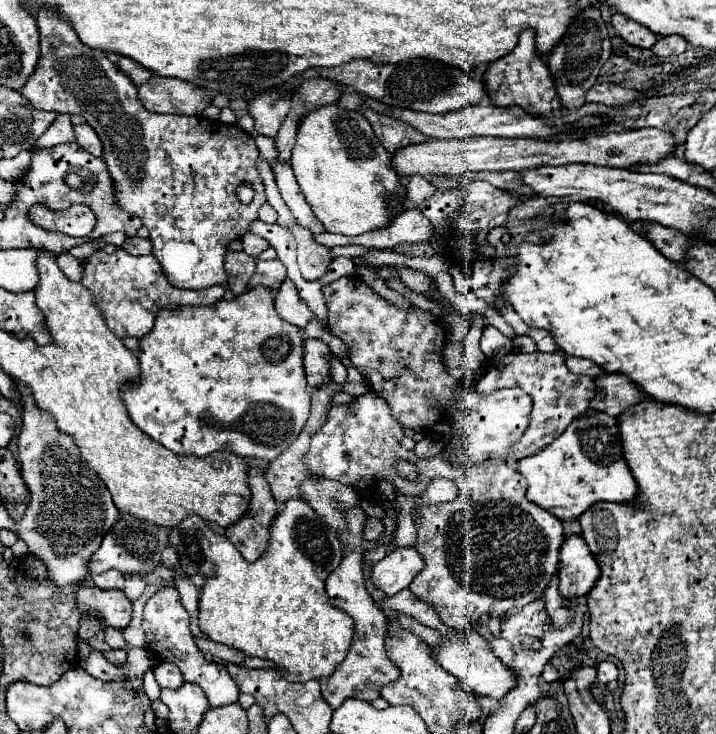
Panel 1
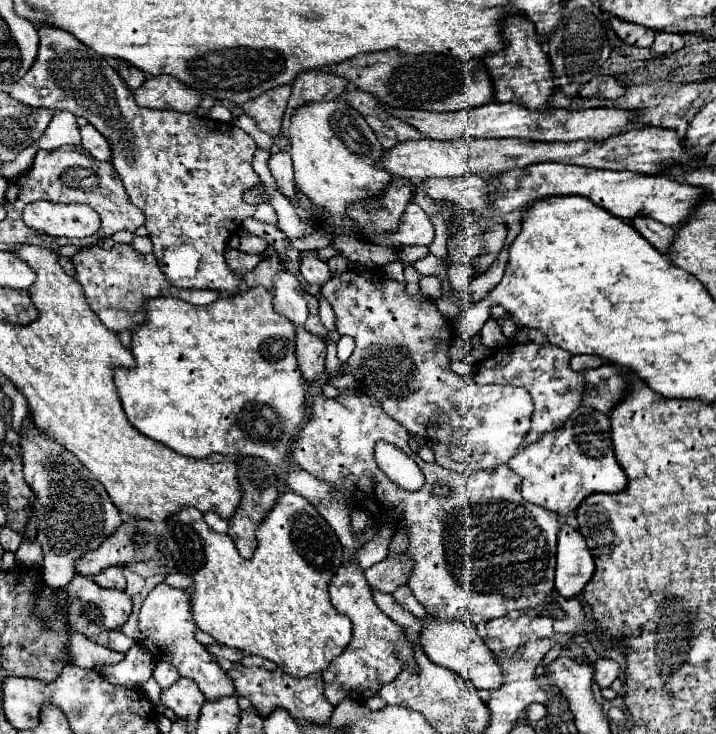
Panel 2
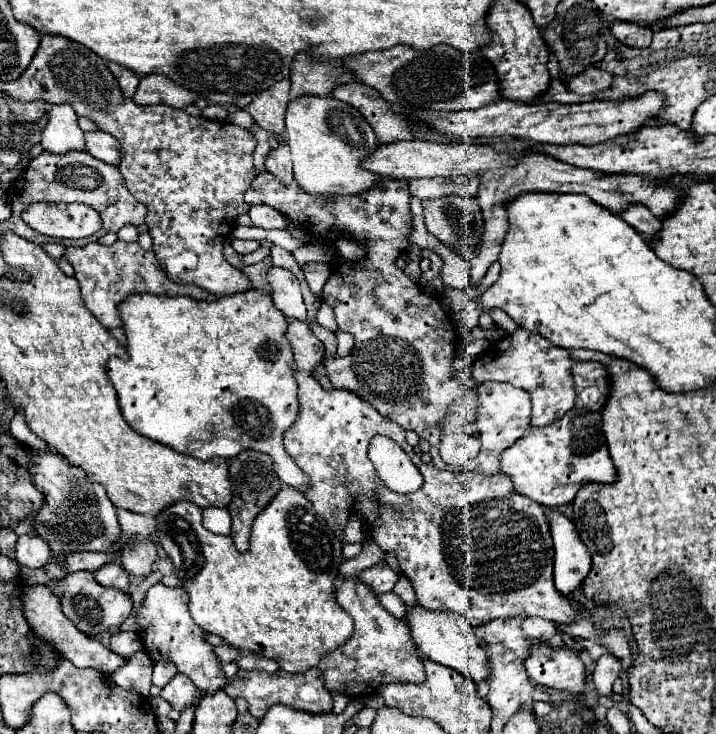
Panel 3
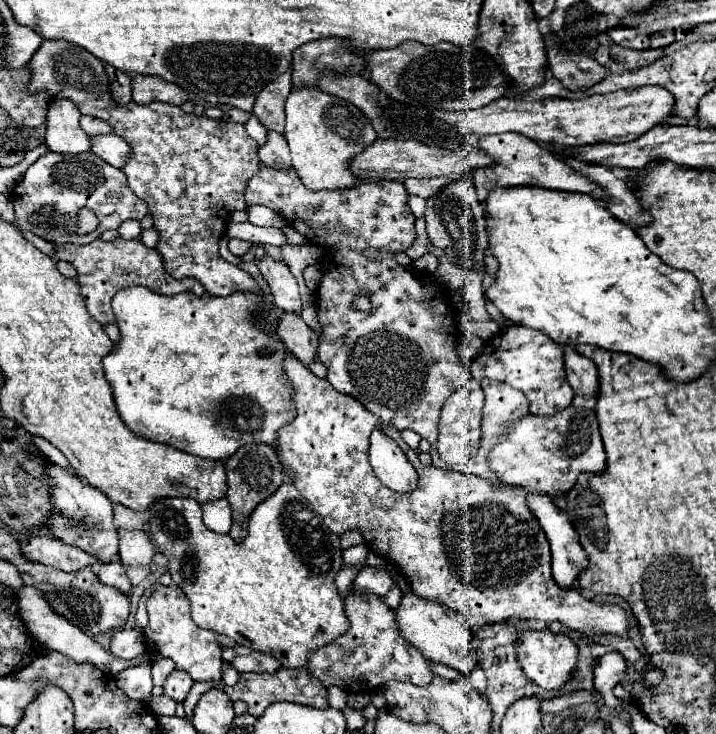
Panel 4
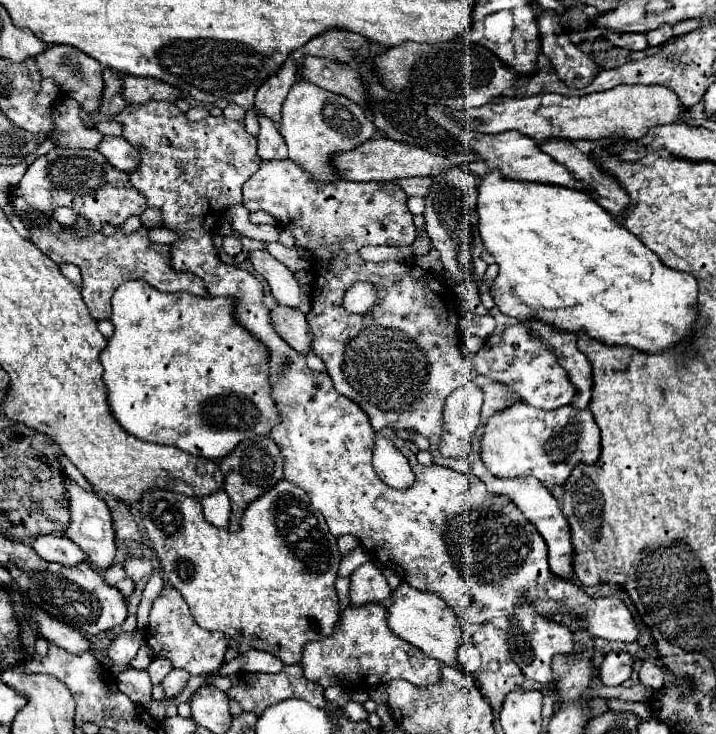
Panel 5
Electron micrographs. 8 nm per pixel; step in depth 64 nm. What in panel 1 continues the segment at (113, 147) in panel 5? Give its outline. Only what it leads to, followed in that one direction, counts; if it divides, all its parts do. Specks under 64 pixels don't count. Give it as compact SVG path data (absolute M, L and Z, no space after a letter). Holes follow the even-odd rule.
M78 124L74 126L74 134L76 134L76 142L90 154L94 156L102 156L102 142L98 140L96 132L88 126L88 124Z

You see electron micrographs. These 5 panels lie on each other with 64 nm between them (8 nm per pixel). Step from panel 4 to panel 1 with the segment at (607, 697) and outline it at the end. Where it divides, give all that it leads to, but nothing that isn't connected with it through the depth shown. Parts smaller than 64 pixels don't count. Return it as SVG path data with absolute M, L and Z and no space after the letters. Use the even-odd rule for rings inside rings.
M600 662L598 664L598 680L602 684L608 684L610 680L618 678L618 668L612 662Z

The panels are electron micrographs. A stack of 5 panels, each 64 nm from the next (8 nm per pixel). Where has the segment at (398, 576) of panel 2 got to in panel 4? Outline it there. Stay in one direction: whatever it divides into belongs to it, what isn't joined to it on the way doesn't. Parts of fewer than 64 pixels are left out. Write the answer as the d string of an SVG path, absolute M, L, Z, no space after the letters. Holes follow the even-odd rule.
M372 566L362 568L354 580L354 592L374 592L376 596L384 596L392 586L392 574L388 570L378 570Z

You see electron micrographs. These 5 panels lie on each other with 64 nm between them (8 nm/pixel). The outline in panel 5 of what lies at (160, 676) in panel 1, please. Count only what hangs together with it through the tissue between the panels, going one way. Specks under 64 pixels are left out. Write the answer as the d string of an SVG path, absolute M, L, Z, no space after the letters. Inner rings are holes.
M154 658L148 666L148 674L152 678L152 684L160 684L164 680L164 676L172 670L172 662L166 658Z

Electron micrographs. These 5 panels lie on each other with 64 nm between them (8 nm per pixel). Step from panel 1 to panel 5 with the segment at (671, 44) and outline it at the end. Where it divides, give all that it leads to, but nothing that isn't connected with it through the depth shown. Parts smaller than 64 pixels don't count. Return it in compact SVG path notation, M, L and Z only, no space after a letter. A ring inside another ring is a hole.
M672 26L658 28L658 30L654 30L654 32L648 32L646 36L648 36L648 44L650 44L650 46L662 46L662 44L666 44L666 42L670 42L670 40L674 38Z

